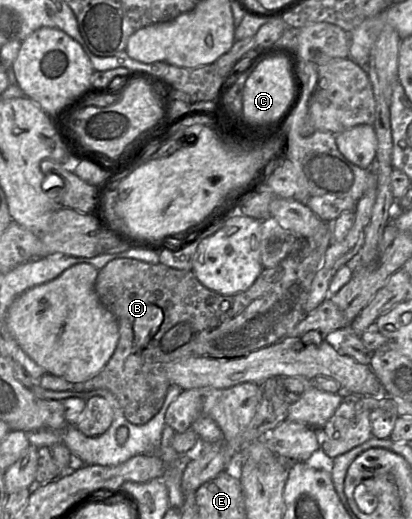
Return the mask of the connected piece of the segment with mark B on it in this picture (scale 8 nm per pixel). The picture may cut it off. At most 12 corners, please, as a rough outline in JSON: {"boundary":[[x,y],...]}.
{"boundary":[[331,223],[246,291],[131,258],[94,285],[119,340],[98,374],[43,389],[108,390],[143,425],[167,364],[240,358],[306,315]]}

